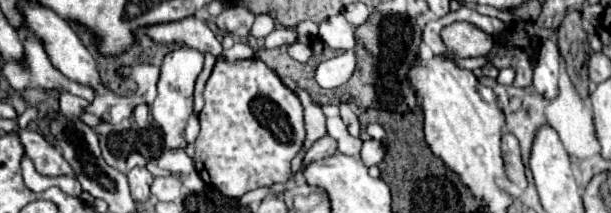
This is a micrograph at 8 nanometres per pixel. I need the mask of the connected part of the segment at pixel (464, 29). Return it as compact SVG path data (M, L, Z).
M453 22L441 30L443 44L459 58L485 56L493 48L493 36L469 22Z

